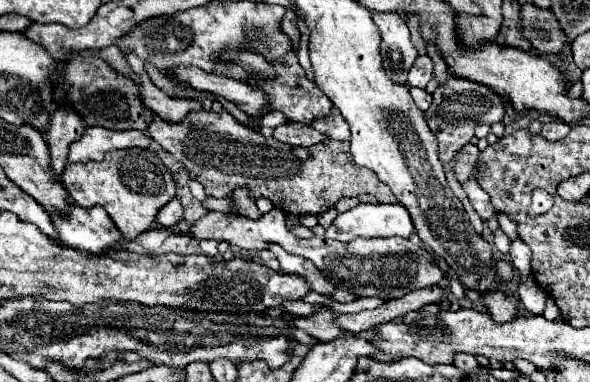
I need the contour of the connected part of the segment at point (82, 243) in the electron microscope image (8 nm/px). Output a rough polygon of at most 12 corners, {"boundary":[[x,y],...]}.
{"boundary":[[101,206],[51,214],[57,234],[89,254],[117,250],[123,236]]}

